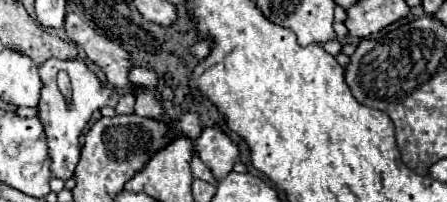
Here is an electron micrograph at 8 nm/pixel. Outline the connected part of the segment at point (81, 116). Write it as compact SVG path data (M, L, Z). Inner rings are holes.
M49 58L45 64L39 66L39 78L41 78L41 100L39 100L39 120L45 126L47 142L49 142L49 156L53 160L51 164L51 176L67 180L73 176L73 170L79 162L79 138L83 130L87 128L87 122L91 114L107 104L117 106L121 94L109 86L103 84L83 60L59 60L59 58ZM65 70L71 78L71 102L65 100L65 96L57 88L57 72Z

